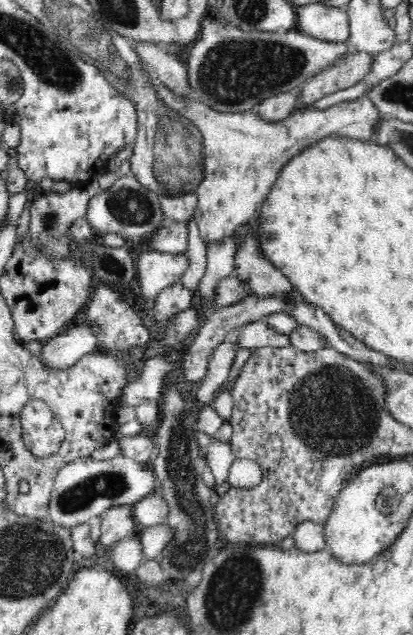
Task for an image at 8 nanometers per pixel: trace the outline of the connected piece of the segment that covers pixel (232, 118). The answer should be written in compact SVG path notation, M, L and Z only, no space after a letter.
M158 79L152 81L152 85L156 87L156 92L159 93L159 97L163 101L166 101L172 109L180 111L194 125L198 125L198 129L204 136L204 177L195 191L198 198L195 219L199 235L206 245L206 251L209 243L223 242L230 239L236 235L240 227L250 221L251 215L256 213L256 208L266 199L268 192L272 189L280 170L296 155L300 155L301 151L314 147L316 143L320 143L326 137L371 141L376 125L380 123L381 113L372 103L372 100L365 97L332 105L332 107L323 111L319 111L314 107L296 109L294 115L290 114L284 120L268 122L268 120L260 118L260 115L256 115L254 111L250 110L218 113L218 111L208 107L208 104L204 104L199 100L184 102L180 98L176 98Z

